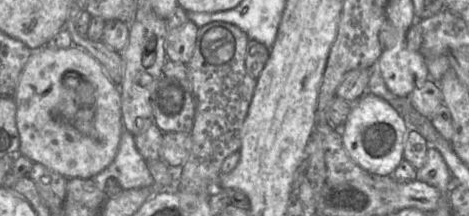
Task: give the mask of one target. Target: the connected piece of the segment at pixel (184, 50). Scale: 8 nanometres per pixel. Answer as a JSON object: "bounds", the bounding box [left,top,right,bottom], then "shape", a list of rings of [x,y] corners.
{"bounds":[165,19,198,64],"shape":[[[188,19],[182,26],[169,30],[165,43],[167,58],[187,64],[195,49],[198,29],[197,25]]]}

